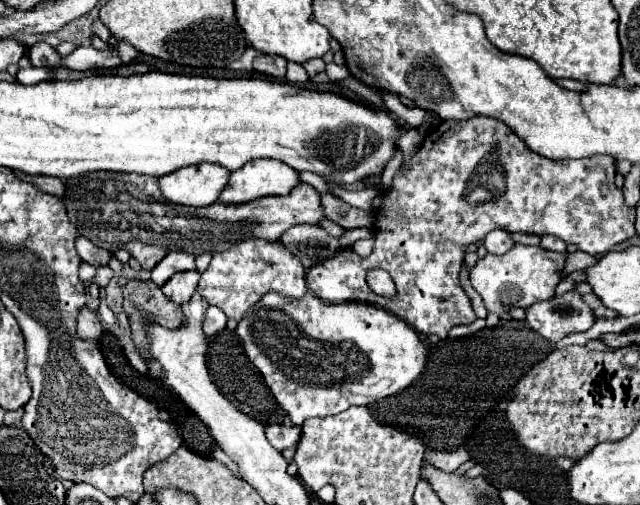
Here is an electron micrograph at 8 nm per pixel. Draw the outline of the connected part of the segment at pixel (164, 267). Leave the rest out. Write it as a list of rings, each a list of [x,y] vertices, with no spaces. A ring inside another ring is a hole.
[[[169,252],[153,270],[151,270],[151,280],[157,286],[163,286],[175,272],[183,270],[197,270],[195,268],[195,256],[189,252]]]

